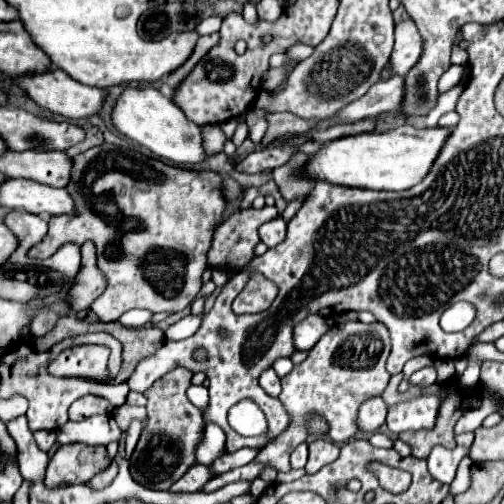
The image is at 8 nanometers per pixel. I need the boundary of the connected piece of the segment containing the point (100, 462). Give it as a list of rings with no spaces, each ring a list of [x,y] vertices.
[[[84,443],[62,445],[52,457],[45,472],[44,484],[48,488],[66,487],[82,481],[90,481],[98,471],[106,469],[110,459],[106,447],[90,447]]]

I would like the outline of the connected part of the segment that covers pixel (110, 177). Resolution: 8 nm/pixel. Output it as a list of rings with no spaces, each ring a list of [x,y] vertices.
[[[106,143],[74,157],[74,181],[70,181],[70,187],[66,189],[78,203],[78,217],[52,217],[46,239],[38,243],[38,247],[30,249],[30,257],[44,259],[64,243],[82,245],[88,239],[94,241],[98,249],[98,267],[106,273],[108,287],[90,309],[102,321],[116,321],[122,313],[134,307],[148,309],[152,313],[178,313],[196,299],[202,289],[202,273],[208,269],[208,251],[212,247],[214,231],[222,223],[222,215],[226,211],[220,175],[214,175],[212,171],[180,169],[138,151]]]

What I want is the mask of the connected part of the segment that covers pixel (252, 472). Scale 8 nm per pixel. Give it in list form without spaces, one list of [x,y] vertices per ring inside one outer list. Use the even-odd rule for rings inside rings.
[[[348,321],[330,329],[318,341],[318,345],[310,349],[306,361],[296,365],[292,373],[288,373],[282,379],[280,401],[290,415],[290,423],[286,431],[280,433],[276,439],[272,439],[266,447],[262,447],[254,461],[212,477],[202,489],[210,493],[238,479],[256,479],[266,467],[272,467],[282,473],[292,471],[292,467],[288,465],[288,457],[310,435],[308,423],[314,415],[322,417],[330,425],[328,437],[332,441],[346,443],[348,439],[352,439],[360,431],[356,425],[360,405],[372,397],[382,395],[382,391],[388,385],[388,379],[390,379],[390,373],[386,371],[388,355],[390,355],[390,337],[386,327],[380,321],[372,325],[366,325],[360,321],[358,323]]]

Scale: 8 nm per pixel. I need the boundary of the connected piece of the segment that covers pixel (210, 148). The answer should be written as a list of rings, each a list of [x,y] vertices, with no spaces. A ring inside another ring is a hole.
[[[206,125],[202,127],[202,135],[204,135],[204,149],[208,155],[220,153],[226,145],[226,135],[222,133],[222,129],[218,125]]]

